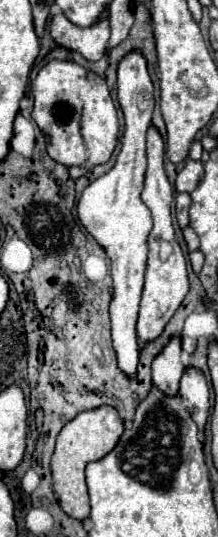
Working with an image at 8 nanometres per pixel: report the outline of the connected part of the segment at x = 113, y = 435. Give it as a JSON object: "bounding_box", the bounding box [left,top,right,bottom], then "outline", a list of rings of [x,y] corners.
{"bounding_box":[51,405,123,521],"outline":[[[109,405],[81,411],[75,419],[71,419],[61,433],[57,435],[57,445],[55,453],[51,459],[51,469],[53,469],[53,491],[59,499],[61,509],[73,517],[83,521],[89,515],[89,495],[87,495],[87,485],[85,485],[85,465],[97,459],[103,459],[119,441],[123,433],[123,421],[117,415],[117,411]]]}

